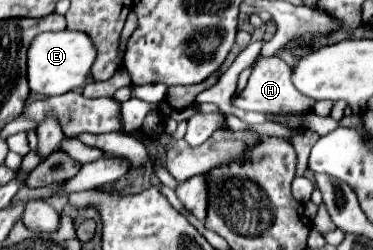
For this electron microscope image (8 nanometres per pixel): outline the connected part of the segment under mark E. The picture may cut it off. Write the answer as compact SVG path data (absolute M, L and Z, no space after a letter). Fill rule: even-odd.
M58 31L40 33L28 49L28 83L32 93L38 95L62 95L68 91L82 89L90 77L90 69L96 61L96 47L86 33L80 31Z

